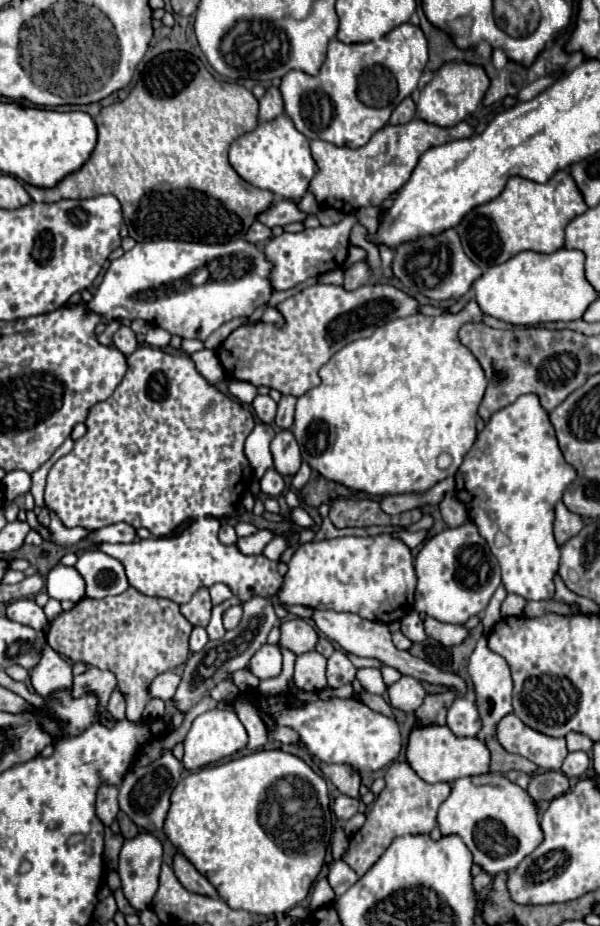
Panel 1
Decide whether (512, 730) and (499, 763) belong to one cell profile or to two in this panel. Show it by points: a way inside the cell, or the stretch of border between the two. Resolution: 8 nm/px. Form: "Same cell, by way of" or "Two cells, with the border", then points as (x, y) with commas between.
Two cells, with the border (496, 739), (508, 752), (528, 758), (540, 770)

